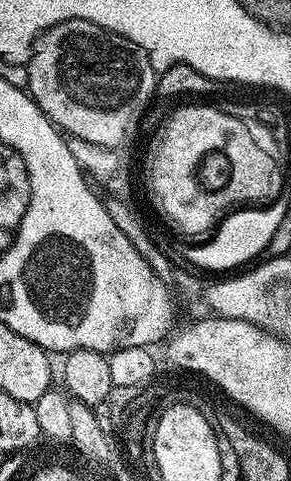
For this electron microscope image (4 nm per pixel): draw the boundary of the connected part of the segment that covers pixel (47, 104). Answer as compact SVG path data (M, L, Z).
M67 20L37 36L26 71L27 91L61 133L103 148L121 147L120 143L127 138L128 132L139 126L152 95L155 97L158 92L158 74L150 66L147 52L134 42L85 20Z

